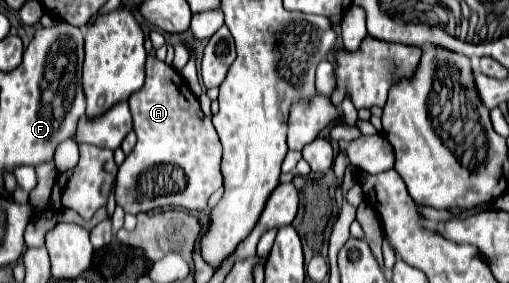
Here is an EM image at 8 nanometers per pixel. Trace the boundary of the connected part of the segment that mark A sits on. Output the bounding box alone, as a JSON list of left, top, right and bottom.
[116,54,222,214]

